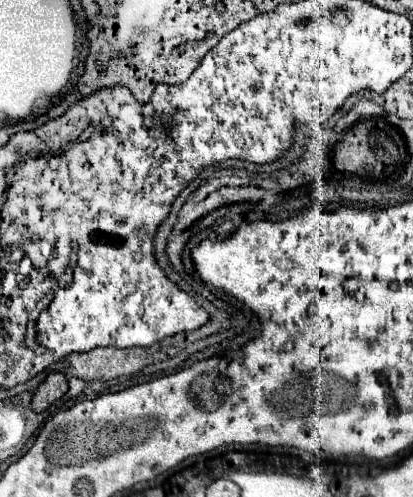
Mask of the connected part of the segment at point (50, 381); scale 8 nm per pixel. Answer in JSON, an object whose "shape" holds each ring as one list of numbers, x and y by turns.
{"shape":[[52,372,48,378,40,384,40,388,32,396,32,410,34,412,44,412,54,400,62,398,68,390,68,380,62,372]]}

